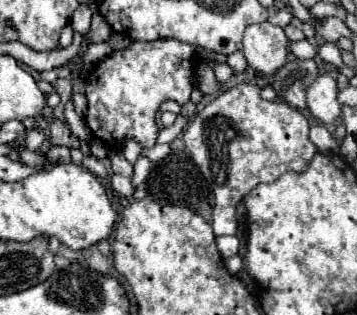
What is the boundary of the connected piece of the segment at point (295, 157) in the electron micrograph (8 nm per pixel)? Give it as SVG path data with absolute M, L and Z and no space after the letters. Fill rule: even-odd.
M255 81L239 83L217 95L189 123L183 139L213 189L215 235L235 235L235 207L255 185L273 183L289 171L303 173L319 153L309 139L305 113L283 101L265 101Z

